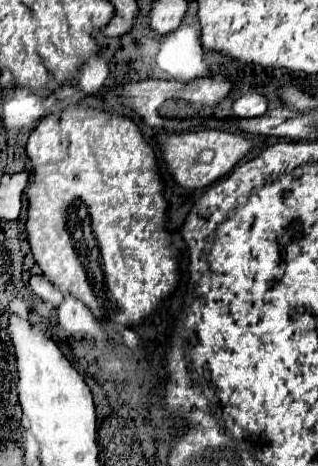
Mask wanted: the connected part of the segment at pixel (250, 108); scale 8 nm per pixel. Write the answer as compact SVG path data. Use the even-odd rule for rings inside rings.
M248 92L234 102L234 114L238 118L262 116L266 110L268 110L268 100L256 92Z

